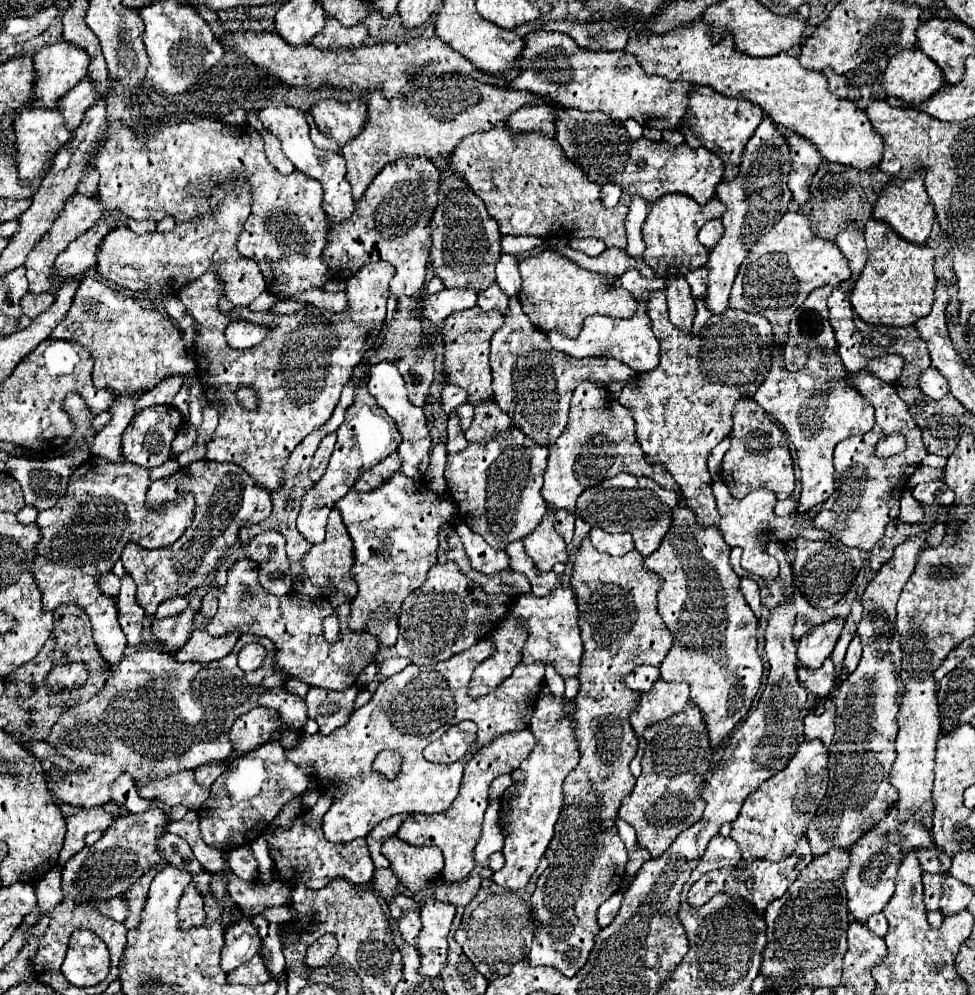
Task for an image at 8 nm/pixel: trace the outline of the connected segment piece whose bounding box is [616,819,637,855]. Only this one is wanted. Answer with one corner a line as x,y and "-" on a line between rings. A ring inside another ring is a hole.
616,819
616,827
620,838
624,841
628,854
630,855
637,845
636,833
630,825
621,819

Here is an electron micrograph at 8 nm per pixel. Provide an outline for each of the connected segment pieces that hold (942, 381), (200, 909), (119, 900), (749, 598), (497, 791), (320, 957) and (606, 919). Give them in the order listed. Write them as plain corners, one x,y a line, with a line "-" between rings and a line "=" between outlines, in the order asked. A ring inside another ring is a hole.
928,367
922,375
920,375
920,387
922,391
932,397
932,399
942,399
950,387
948,387
948,379
944,375
938,373
936,367
=
188,885
186,891
182,893
180,905
178,905
178,923
182,931
188,931
192,927
198,927
204,923
204,897
202,893
194,887
=
112,897
110,901
106,901
106,903
100,905
100,911
102,911
104,915
120,921
120,923
124,923
126,917
128,917
128,913
130,913
128,901
126,901
124,897
=
742,577
740,589
742,589
742,595
744,595
746,603
748,603
750,609
754,611
754,615
760,617
760,613
762,613
762,603
760,603
760,591
758,591
756,581
750,579
750,577
=
500,775
500,777
496,777
496,781
492,781
492,785
490,785
490,799
500,797
500,795
508,789
510,783
512,783
512,777
510,777
510,775
=
332,933
322,935
311,946
311,952
306,952
304,962
308,965
308,969
322,967
328,963
328,959
336,953
336,937
=
618,891
608,901
604,901
600,905
600,909
598,909
598,925
600,927
608,927
614,921
614,917
616,917
616,913
620,909
620,903
622,903
622,893

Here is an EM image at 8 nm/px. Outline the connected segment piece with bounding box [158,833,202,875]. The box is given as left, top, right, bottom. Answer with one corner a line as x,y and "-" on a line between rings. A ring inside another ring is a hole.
168,833
160,839
158,847
164,851
164,865
176,865
178,869
188,871
190,875
198,875
202,871
200,861
194,857
190,845
182,837

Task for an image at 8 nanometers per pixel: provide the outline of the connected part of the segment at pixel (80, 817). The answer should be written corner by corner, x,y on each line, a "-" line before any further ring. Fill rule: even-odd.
92,807
92,809
80,809
78,813
66,817
66,825
68,825
68,833
66,833
66,841
64,847
60,851
60,865
66,865
68,859
72,855
76,855
78,851
82,851
86,847
84,837
92,831
106,831
112,825
114,817
110,811
106,811
106,807

